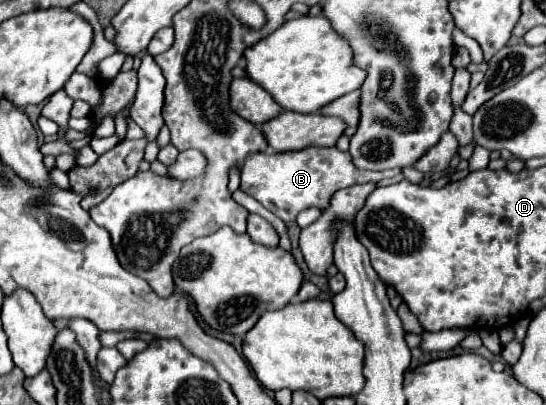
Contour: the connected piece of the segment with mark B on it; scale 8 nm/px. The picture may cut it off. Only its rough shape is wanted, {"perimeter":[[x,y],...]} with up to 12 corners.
{"perimeter":[[334,148],[254,152],[240,190],[280,220],[326,208],[360,170]]}

